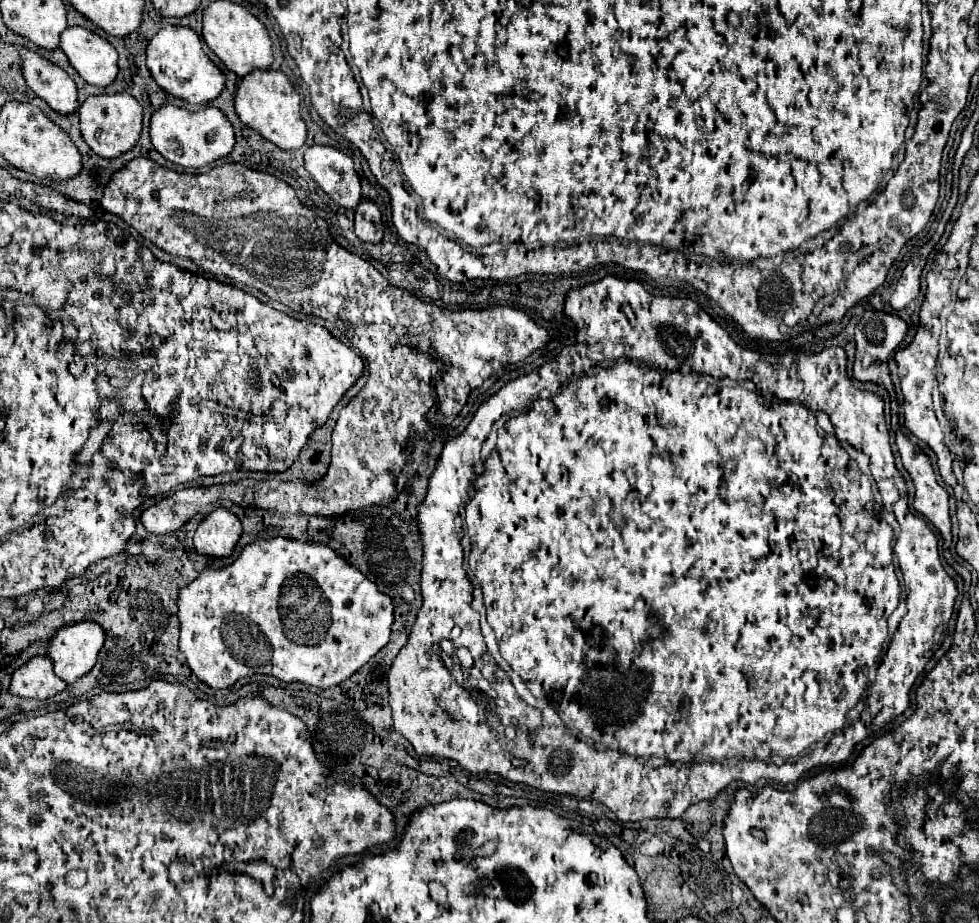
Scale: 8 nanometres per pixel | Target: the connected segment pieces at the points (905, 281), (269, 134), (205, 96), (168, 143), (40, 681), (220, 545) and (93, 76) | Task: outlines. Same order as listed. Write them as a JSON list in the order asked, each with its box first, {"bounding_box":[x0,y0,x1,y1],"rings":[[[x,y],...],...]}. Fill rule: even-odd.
[{"bounding_box":[890,264,922,310],"rings":[[[908,264],[902,272],[902,278],[896,284],[896,290],[890,298],[890,306],[894,310],[904,310],[912,300],[918,298],[920,294],[920,274],[922,270],[916,268],[914,264]]]},{"bounding_box":[234,70,306,150],"rings":[[[256,70],[236,80],[234,106],[240,120],[256,130],[262,138],[282,150],[300,148],[306,142],[306,126],[300,118],[300,96],[286,74],[278,70]]]},{"bounding_box":[146,26,224,104],"rings":[[[166,26],[146,46],[146,66],[154,82],[170,96],[190,104],[210,102],[224,88],[224,72],[204,54],[200,36],[188,26]]]},{"bounding_box":[150,104,234,168],"rings":[[[172,104],[160,106],[150,120],[152,146],[170,162],[184,168],[200,168],[218,158],[224,158],[234,148],[234,126],[226,114],[218,108],[206,108],[202,112],[188,112]]]},{"bounding_box":[10,656,66,700],"rings":[[[36,656],[12,674],[10,694],[22,698],[44,700],[66,688],[66,682],[54,676],[48,656]]]},{"bounding_box":[194,508,242,556],"rings":[[[218,508],[198,524],[194,534],[194,546],[200,554],[230,556],[240,534],[242,524],[238,516],[230,510]]]},{"bounding_box":[60,26,118,86],"rings":[[[68,26],[60,36],[60,50],[88,84],[108,86],[114,82],[118,74],[118,52],[90,28]]]}]

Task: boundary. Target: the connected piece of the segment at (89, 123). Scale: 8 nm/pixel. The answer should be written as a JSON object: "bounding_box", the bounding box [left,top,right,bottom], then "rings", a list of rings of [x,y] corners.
{"bounding_box":[80,92,142,158],"rings":[[[128,92],[120,94],[100,94],[88,96],[80,108],[80,130],[86,144],[104,158],[120,156],[122,152],[130,150],[142,132],[142,108],[134,96]]]}

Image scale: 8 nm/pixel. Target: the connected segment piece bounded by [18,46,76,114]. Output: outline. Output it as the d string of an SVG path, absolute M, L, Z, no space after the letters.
M26 46L18 48L20 68L28 88L48 102L60 114L70 114L76 110L76 84L60 66L38 56Z

